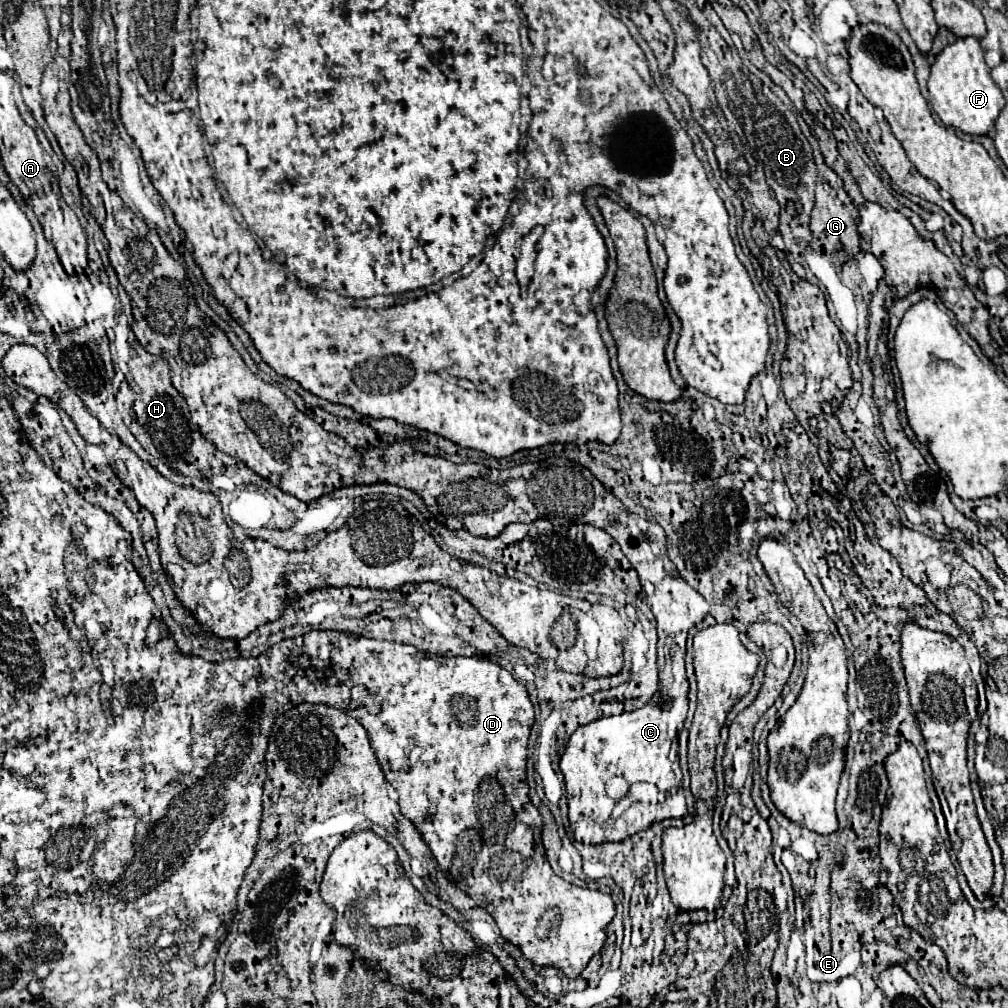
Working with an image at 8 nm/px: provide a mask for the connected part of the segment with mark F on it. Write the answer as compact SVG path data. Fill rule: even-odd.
M972 36L958 38L954 44L948 44L932 64L928 80L930 104L944 126L962 130L964 134L984 136L994 128L994 122L1004 108L1002 90L994 84L990 68L984 62L984 52L980 42Z

